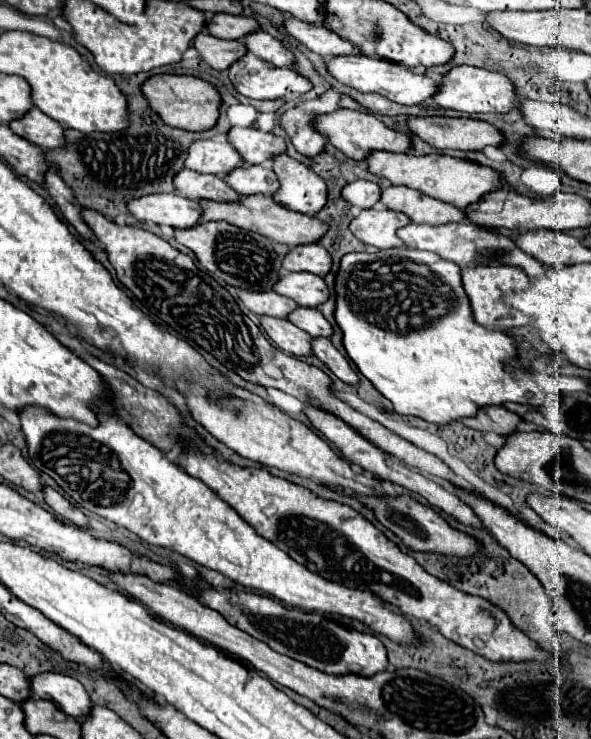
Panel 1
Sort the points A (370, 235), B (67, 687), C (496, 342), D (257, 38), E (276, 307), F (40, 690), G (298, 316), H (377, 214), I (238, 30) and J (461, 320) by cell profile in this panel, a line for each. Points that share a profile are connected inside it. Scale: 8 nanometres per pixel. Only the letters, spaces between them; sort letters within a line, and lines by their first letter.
A H
B F
C J
D
E
G
I

